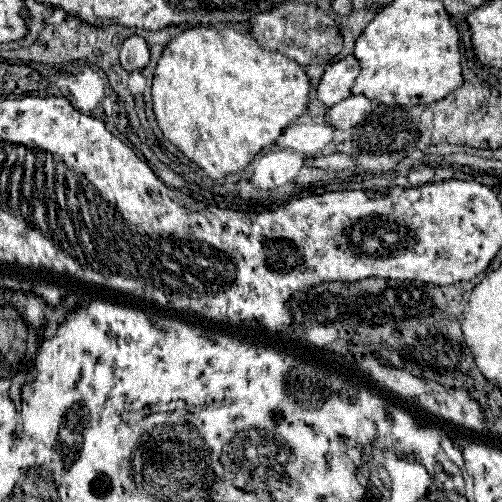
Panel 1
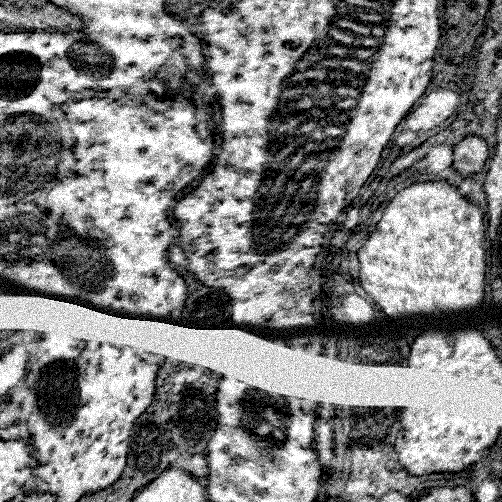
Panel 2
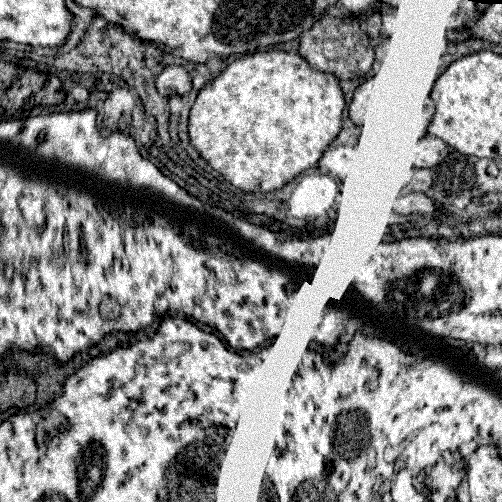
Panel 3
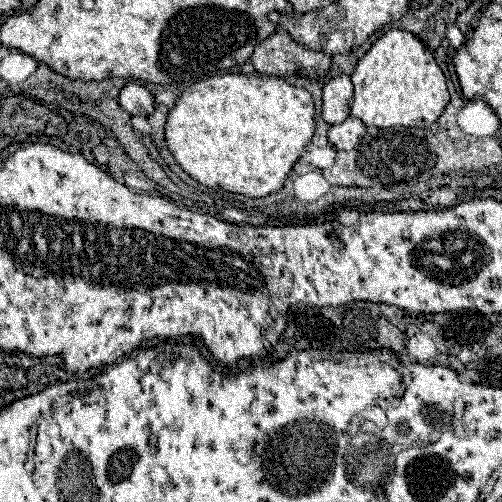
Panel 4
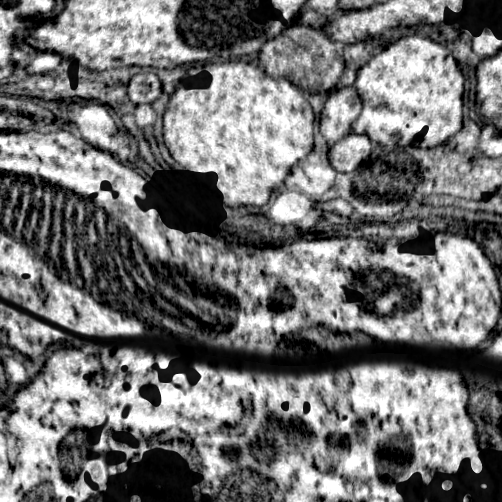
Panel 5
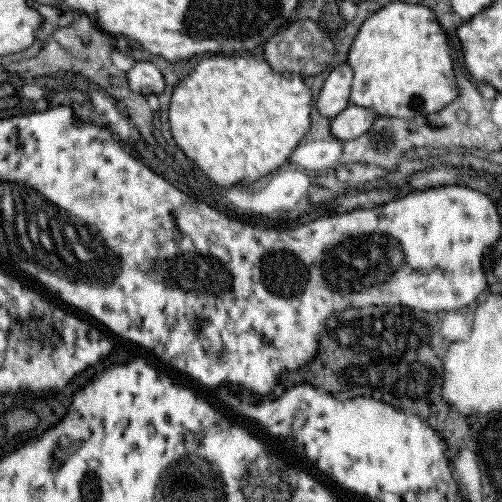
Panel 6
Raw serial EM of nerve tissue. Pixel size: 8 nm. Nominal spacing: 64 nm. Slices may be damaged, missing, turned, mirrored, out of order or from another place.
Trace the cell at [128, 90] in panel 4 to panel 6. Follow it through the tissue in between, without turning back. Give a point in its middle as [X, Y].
[145, 78]

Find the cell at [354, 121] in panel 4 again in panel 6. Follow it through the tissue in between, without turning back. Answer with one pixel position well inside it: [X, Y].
[353, 122]

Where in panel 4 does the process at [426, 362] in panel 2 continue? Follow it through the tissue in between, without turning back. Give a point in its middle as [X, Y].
[398, 85]

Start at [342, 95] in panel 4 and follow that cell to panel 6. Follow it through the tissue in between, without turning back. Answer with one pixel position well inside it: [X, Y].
[336, 91]

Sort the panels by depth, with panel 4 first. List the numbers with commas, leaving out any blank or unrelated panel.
4, 2, 5, 1, 3, 6

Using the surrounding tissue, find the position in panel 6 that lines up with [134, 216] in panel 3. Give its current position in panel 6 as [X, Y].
[104, 284]

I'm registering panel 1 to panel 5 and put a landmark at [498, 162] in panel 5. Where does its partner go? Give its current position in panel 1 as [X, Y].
[501, 113]

